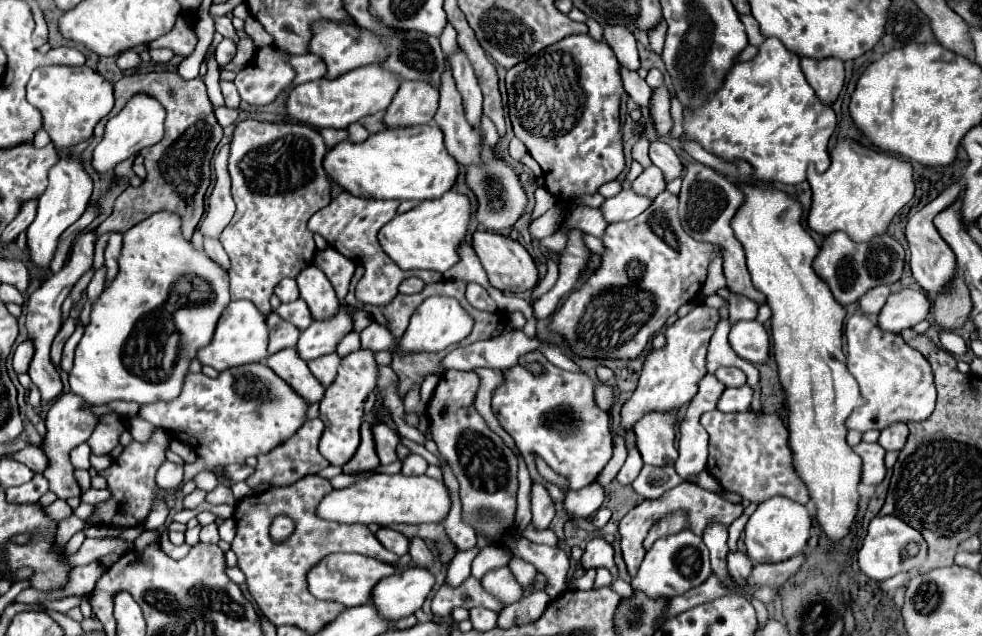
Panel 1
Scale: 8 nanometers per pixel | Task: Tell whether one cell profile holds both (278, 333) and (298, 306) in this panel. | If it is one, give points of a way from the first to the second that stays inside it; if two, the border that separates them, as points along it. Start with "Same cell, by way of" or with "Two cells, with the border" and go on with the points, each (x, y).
Two cells, with the border (275, 310), (275, 313), (278, 313), (281, 319), (298, 327), (300, 332)

